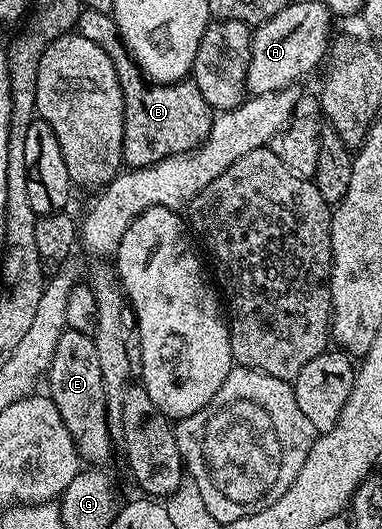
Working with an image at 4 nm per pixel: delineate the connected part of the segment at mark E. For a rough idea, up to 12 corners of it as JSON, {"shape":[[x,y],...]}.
{"shape":[[67,329],[45,383],[80,460],[111,455],[95,340]]}

